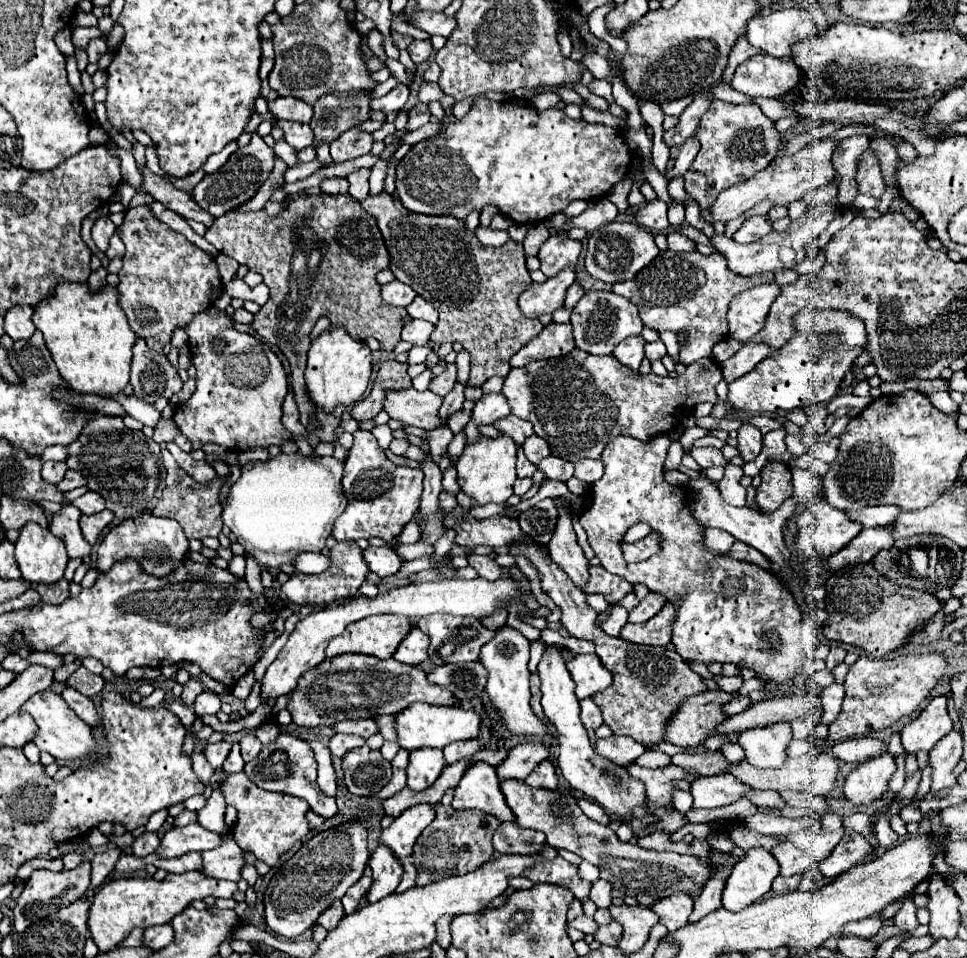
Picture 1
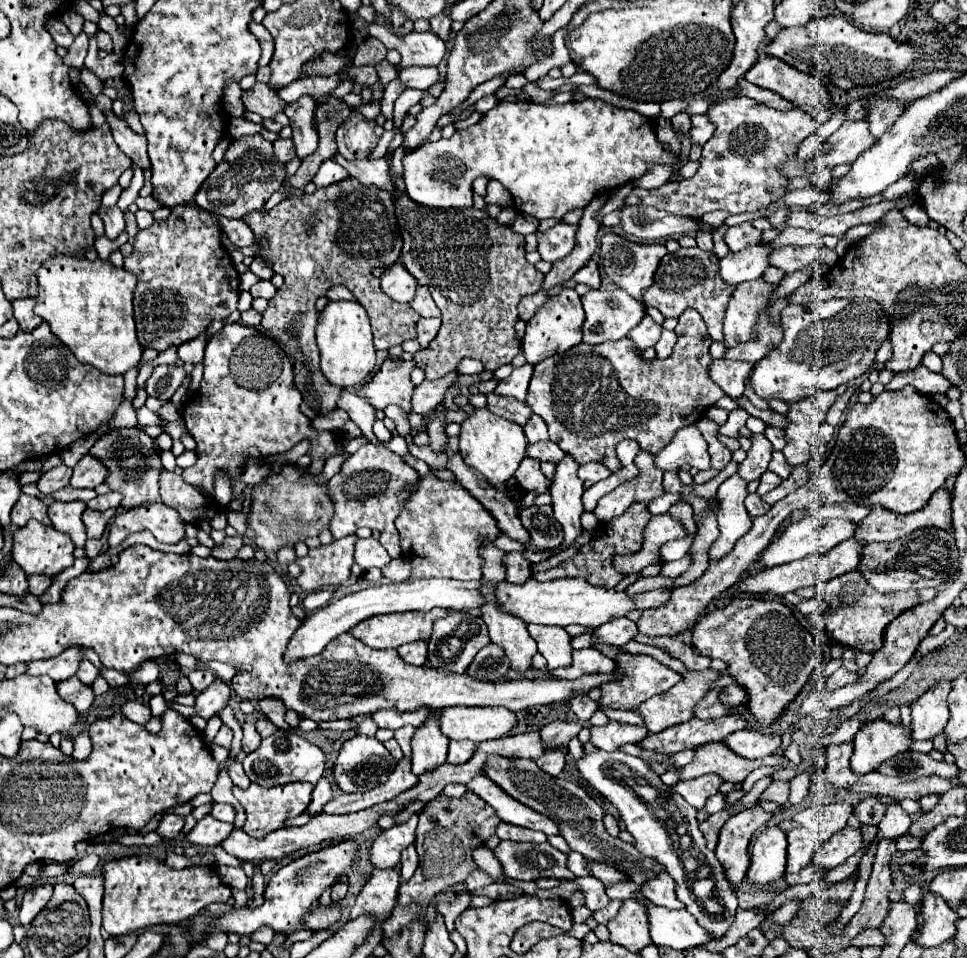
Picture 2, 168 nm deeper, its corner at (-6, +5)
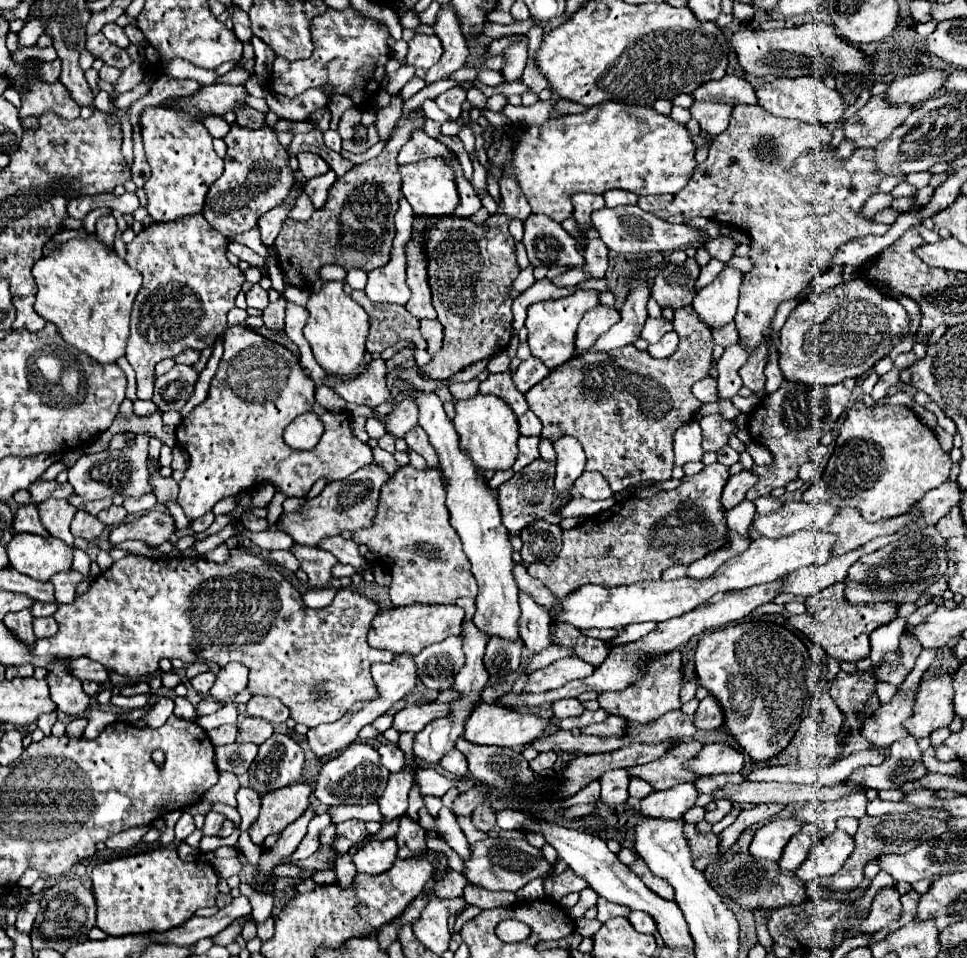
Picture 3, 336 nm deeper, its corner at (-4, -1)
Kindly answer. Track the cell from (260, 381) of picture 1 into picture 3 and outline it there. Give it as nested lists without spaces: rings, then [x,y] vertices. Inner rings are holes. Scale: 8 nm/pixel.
[[[228,326],[224,332],[224,356],[218,364],[216,376],[210,382],[208,398],[194,408],[188,418],[180,422],[176,428],[178,446],[184,448],[190,456],[190,466],[180,480],[180,494],[178,504],[182,506],[188,520],[196,520],[210,512],[216,502],[228,496],[236,496],[248,492],[248,488],[260,482],[272,482],[276,490],[284,492],[286,496],[306,496],[312,484],[318,478],[326,478],[328,482],[344,480],[358,468],[372,462],[372,450],[368,444],[360,442],[350,430],[350,414],[348,412],[328,412],[318,406],[318,416],[324,424],[324,434],[316,448],[312,450],[292,450],[284,444],[282,432],[284,428],[298,418],[300,414],[314,412],[314,382],[302,370],[298,356],[288,352],[284,346],[266,340],[258,332],[246,326]]]

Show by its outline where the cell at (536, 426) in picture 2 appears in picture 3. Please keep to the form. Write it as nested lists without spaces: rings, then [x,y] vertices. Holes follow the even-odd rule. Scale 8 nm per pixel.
[[[526,412],[524,416],[520,416],[518,424],[520,424],[520,434],[522,436],[540,436],[542,424],[540,424],[540,420],[532,412]]]

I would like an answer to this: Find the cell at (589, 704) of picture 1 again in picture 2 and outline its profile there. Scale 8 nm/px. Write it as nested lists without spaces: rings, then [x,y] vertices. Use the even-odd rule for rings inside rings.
[[[582,694],[582,696],[574,696],[572,700],[570,700],[570,710],[576,714],[576,718],[578,720],[582,720],[582,722],[588,722],[590,720],[590,716],[598,710],[598,704],[588,696],[588,694]]]

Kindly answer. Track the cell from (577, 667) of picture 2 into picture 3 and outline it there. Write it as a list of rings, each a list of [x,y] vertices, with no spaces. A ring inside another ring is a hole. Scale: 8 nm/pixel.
[[[582,658],[556,660],[550,666],[530,674],[530,680],[528,680],[524,692],[548,692],[548,690],[564,686],[570,680],[586,678],[592,672],[594,672],[594,666],[584,662]]]

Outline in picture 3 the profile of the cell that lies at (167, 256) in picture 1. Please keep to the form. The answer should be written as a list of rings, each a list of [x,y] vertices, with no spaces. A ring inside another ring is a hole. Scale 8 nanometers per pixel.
[[[202,214],[146,226],[128,244],[126,264],[144,276],[134,300],[126,358],[136,370],[138,398],[150,400],[156,362],[188,348],[204,350],[226,330],[226,314],[234,308],[244,274],[226,258],[226,236],[210,228]]]

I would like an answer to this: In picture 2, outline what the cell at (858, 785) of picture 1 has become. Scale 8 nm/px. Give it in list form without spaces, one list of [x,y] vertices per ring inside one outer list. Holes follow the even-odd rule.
[[[876,718],[864,724],[854,736],[854,754],[850,766],[856,774],[868,774],[876,770],[884,760],[908,750],[910,736],[904,724],[892,724],[884,718]]]

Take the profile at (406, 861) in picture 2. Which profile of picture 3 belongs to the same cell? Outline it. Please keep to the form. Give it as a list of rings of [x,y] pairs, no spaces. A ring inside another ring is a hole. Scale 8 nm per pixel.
[[[408,814],[402,816],[402,820],[400,820],[400,830],[396,834],[396,840],[398,840],[398,856],[402,860],[418,858],[428,852],[426,830],[422,826],[418,826],[416,822],[412,822]]]

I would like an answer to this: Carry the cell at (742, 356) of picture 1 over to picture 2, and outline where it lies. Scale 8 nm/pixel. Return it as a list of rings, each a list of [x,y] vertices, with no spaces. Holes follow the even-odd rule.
[[[712,360],[708,374],[710,374],[712,382],[716,382],[726,392],[726,396],[738,398],[744,392],[744,378],[752,366],[754,366],[752,362]]]

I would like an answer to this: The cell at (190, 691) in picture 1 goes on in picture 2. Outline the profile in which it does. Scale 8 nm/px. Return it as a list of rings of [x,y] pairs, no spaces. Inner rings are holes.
[[[196,668],[196,670],[192,670],[188,674],[188,680],[190,680],[190,684],[194,686],[196,692],[202,692],[216,680],[216,674],[212,670],[208,670],[208,668]]]

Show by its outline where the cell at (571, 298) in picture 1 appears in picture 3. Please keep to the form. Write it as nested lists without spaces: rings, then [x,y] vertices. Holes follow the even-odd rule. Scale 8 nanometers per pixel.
[[[590,240],[584,248],[584,266],[582,270],[594,280],[602,280],[608,268],[608,248],[602,240]]]

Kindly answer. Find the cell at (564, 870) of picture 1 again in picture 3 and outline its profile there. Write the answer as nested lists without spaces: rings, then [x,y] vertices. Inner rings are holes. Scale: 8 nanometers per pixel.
[[[486,838],[482,842],[476,842],[470,846],[472,858],[464,862],[466,866],[466,878],[468,882],[482,886],[486,890],[510,890],[518,892],[524,888],[530,880],[548,876],[552,866],[544,858],[542,850],[530,846],[526,840],[504,840],[504,838]]]

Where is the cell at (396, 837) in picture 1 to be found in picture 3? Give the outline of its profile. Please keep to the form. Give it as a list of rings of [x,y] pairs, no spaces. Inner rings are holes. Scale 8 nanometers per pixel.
[[[394,838],[382,840],[382,842],[368,842],[364,848],[360,848],[354,856],[354,864],[358,872],[366,874],[380,874],[392,868],[394,860],[398,858],[398,842]]]

